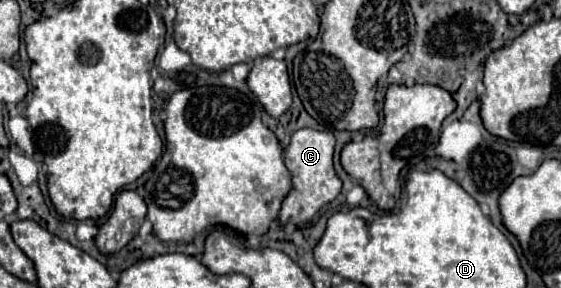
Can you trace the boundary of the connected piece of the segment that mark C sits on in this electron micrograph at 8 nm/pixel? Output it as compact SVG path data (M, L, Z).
M299 129L293 133L291 143L285 151L285 165L291 173L293 185L279 211L281 223L293 221L295 225L305 225L325 203L333 201L339 195L343 183L333 169L333 153L335 153L335 135L331 130Z

